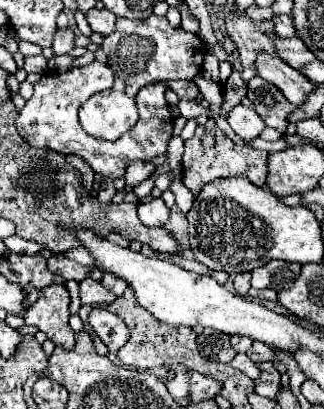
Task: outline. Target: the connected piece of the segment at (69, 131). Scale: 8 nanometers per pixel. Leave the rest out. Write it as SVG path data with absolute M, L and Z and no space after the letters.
M94 61L86 67L74 67L64 73L44 73L40 81L34 85L32 99L22 107L16 127L18 133L32 147L50 147L62 155L80 155L98 175L114 180L124 177L126 166L131 160L150 161L160 155L168 147L168 139L172 137L172 113L164 99L166 85L154 83L144 87L144 103L140 103L140 121L126 131L116 141L104 141L90 137L78 123L80 105L94 93L110 89L114 85L114 73L108 65Z

